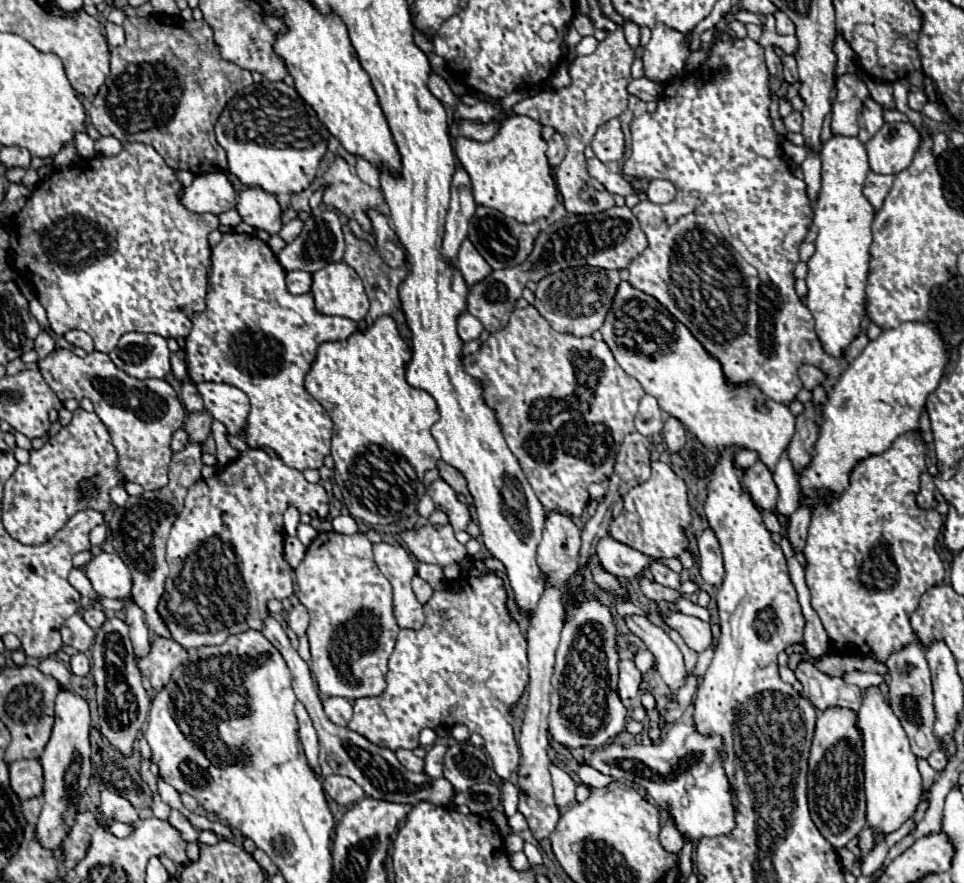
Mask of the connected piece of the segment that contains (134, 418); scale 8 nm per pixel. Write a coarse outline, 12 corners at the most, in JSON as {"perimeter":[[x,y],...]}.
{"perimeter":[[104,352],[38,360],[62,402],[88,398],[122,480],[168,484],[186,410],[166,380],[138,380]]}

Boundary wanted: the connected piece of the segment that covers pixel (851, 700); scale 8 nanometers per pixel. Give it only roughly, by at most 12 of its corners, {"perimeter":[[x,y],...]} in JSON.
{"perimeter":[[812,662],[794,674],[802,696],[820,710],[858,710],[862,690],[822,674]]}

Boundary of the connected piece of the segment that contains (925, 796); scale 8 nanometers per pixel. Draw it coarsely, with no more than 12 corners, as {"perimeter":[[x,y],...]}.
{"perimeter":[[922,788],[922,800],[912,816],[914,824],[924,818],[930,804],[930,788]]}

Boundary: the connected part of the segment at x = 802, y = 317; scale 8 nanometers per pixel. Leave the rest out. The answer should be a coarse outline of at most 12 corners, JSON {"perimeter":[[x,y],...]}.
{"perimeter":[[730,32],[632,120],[628,282],[788,406],[834,382],[764,48]]}

